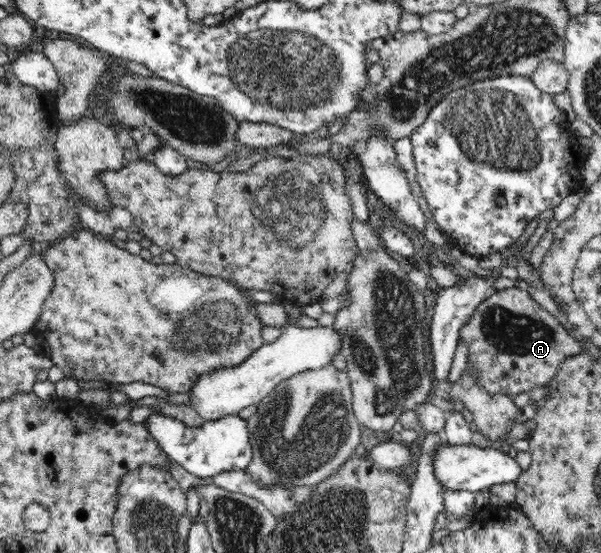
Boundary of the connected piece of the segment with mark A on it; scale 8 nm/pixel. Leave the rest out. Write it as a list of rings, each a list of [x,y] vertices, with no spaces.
[[[516,286],[488,294],[461,329],[460,339],[469,347],[468,365],[478,373],[482,388],[513,396],[537,385],[547,387],[565,359],[585,353],[584,342],[571,336],[527,291]]]

